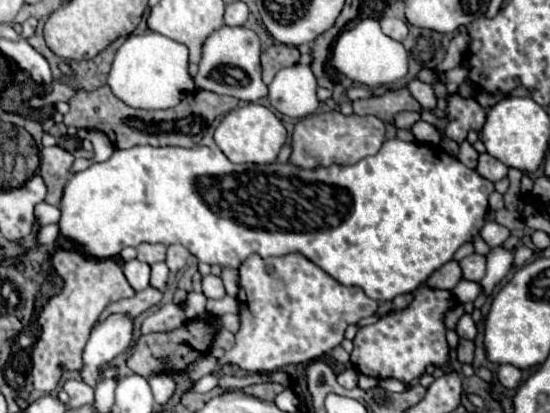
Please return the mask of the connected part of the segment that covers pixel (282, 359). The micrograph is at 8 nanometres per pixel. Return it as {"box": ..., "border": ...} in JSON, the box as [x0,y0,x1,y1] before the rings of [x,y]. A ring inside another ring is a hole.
{"box":[219,255,377,373],"border":[[[251,255],[239,269],[239,331],[235,333],[235,345],[219,359],[219,365],[233,363],[249,373],[273,373],[285,365],[309,363],[343,341],[347,325],[357,323],[363,317],[375,315],[377,301],[369,299],[359,287],[345,287],[321,271],[315,263],[309,263],[303,255],[283,255],[279,261],[263,261]]]}

